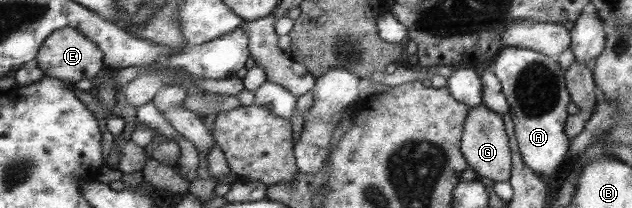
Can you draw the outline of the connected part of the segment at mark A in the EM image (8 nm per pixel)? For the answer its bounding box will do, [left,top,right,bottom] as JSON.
[491,47,570,175]

